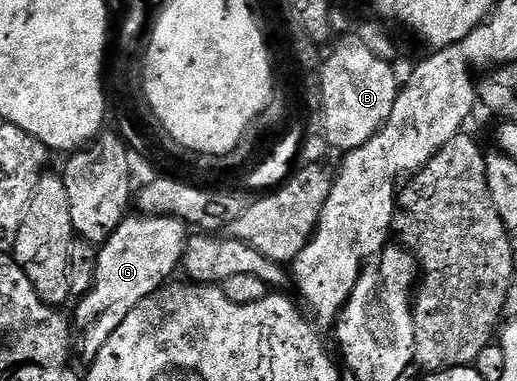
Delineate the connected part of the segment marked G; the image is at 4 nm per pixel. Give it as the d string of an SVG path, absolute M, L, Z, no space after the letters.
M129 215L98 249L96 282L85 297L79 298L74 316L74 349L84 363L91 361L106 347L110 335L118 331L122 319L150 295L173 280L181 268L184 248L188 245L189 226L178 217Z

